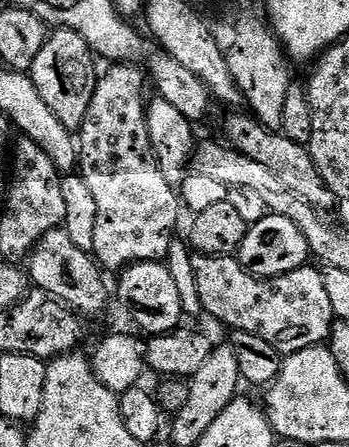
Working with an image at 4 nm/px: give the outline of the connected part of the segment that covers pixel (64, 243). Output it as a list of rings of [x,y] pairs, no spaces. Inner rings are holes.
[[[60,227],[40,239],[25,265],[29,281],[36,290],[49,293],[80,318],[99,317],[107,309],[107,281],[104,270],[91,253],[81,251],[73,239]],[[31,272],[31,273],[30,273]]]

